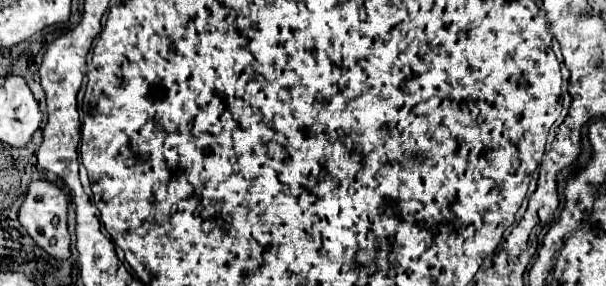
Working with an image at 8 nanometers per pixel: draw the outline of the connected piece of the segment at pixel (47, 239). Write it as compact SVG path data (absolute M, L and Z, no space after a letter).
M35 181L29 185L29 191L27 191L21 211L19 211L19 221L25 227L25 231L33 237L33 241L43 251L47 251L51 257L55 257L59 261L65 261L71 255L71 251L69 251L71 237L67 231L67 205L69 205L67 197L57 185L53 185L49 181Z

